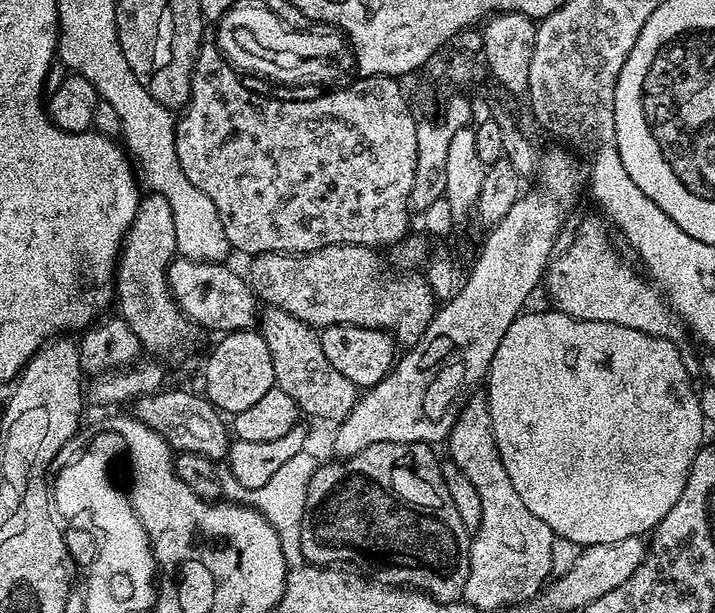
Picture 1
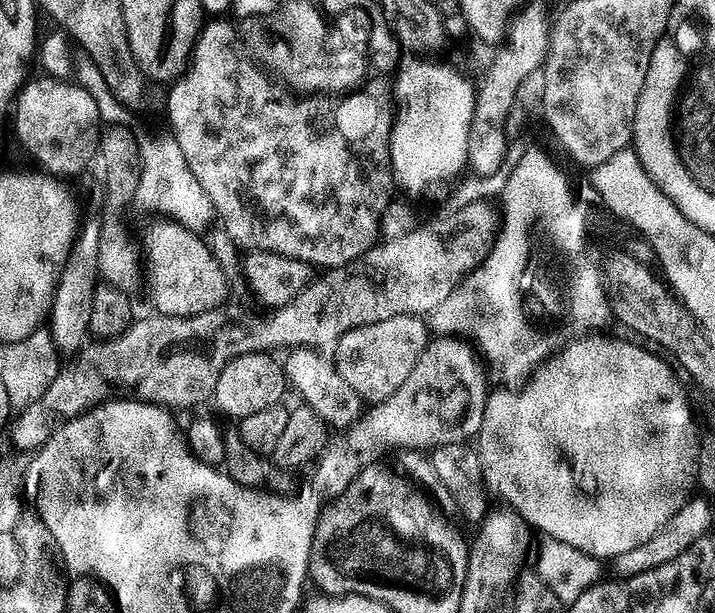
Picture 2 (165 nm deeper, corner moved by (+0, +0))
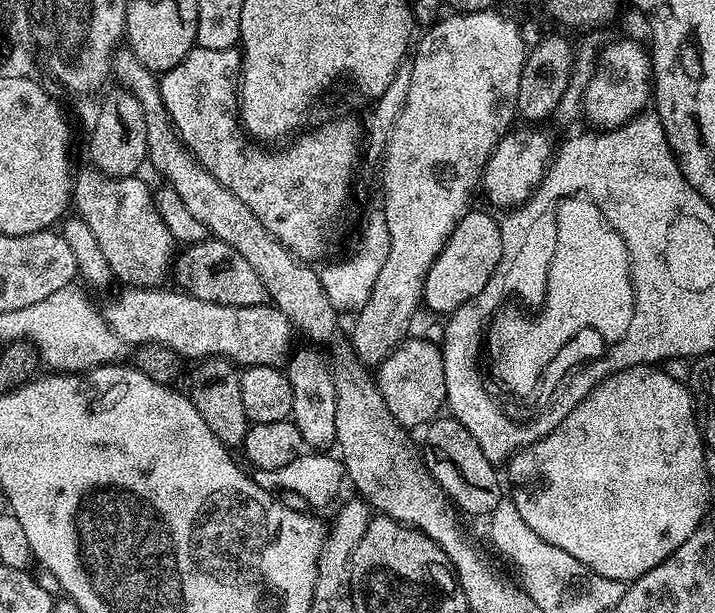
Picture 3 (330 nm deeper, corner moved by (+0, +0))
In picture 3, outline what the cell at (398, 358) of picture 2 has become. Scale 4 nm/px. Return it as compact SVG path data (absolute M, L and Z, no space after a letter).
M405 339L404 343L399 344L380 361L374 372L376 384L380 387L380 393L390 414L394 414L396 423L405 430L413 430L412 428L416 427L419 429L437 419L447 398L441 349L428 340L412 339Z

